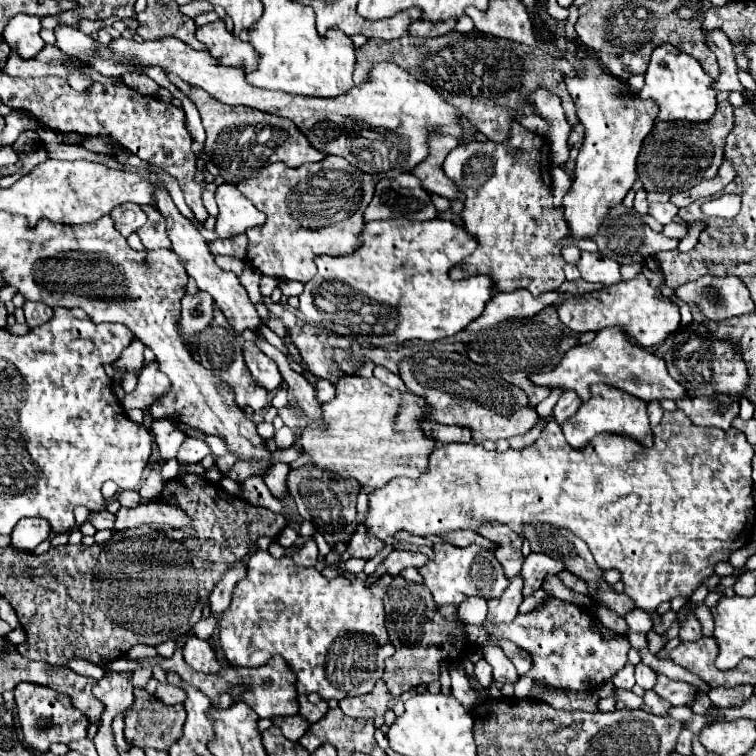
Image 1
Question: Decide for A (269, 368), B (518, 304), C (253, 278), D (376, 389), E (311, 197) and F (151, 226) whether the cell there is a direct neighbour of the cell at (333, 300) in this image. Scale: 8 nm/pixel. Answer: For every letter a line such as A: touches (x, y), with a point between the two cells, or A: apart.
A: apart
B: touches (480, 313)
C: apart
D: apart
E: touches (353, 250)
F: apart

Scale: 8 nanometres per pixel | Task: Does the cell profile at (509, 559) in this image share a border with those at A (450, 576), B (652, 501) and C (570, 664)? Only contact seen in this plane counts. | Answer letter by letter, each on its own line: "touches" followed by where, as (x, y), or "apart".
A: touches (498, 560)
B: touches (503, 525)
C: apart

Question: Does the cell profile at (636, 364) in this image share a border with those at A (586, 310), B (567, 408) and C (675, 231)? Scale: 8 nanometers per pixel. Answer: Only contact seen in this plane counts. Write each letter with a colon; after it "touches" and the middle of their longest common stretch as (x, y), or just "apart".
A: touches (622, 334)
B: touches (575, 393)
C: apart

